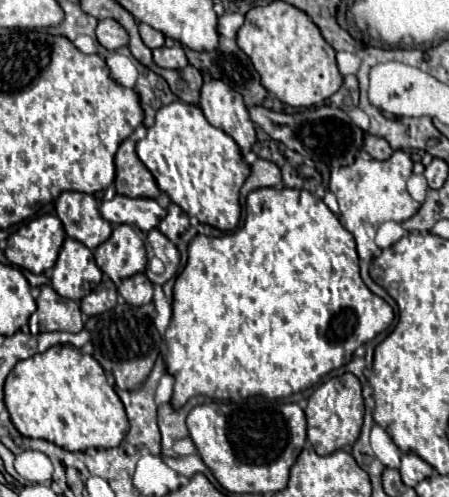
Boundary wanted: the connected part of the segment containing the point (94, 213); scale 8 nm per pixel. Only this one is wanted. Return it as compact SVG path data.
M63 192L55 202L55 210L67 236L79 240L89 250L95 250L111 236L113 226L107 224L105 230L105 220L99 214L99 202L91 194Z

